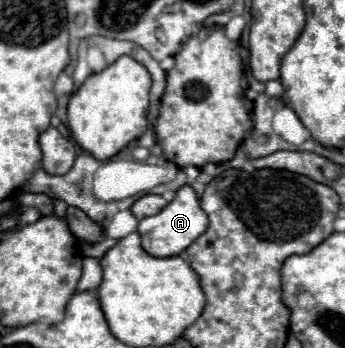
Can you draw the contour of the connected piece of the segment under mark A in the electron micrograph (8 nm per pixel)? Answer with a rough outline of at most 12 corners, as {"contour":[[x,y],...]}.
{"contour":[[190,185],[138,225],[152,257],[174,257],[208,227]]}

